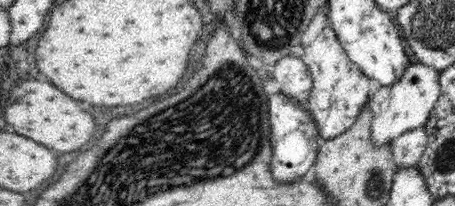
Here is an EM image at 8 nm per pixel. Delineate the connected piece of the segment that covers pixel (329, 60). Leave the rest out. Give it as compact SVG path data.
M329 24L311 43L305 46L302 60L306 63L312 77L312 89L306 104L307 110L316 121L321 139L333 139L355 123L361 107L368 103L371 78L367 77L349 59Z

